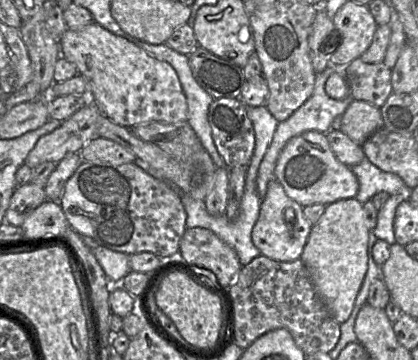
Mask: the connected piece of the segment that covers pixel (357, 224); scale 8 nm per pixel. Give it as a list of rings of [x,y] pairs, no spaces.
[[[356,198],[338,200],[326,205],[324,214],[312,226],[300,258],[309,273],[319,298],[339,324],[349,318],[368,269],[369,233],[370,230],[365,224],[363,204]]]

